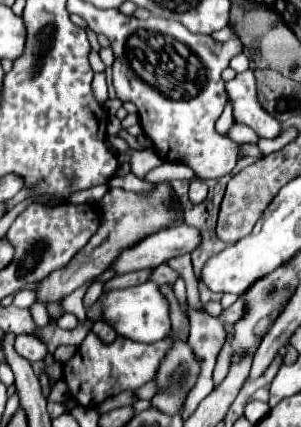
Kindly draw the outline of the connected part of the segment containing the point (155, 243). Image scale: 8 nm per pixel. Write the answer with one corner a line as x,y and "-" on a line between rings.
185,223
179,227
157,231
155,235
149,235
147,239
135,243
135,247
127,247
127,251
121,251
119,259
111,263
111,271
121,275
157,267
161,263
167,263
171,257
191,253
199,245
199,241
199,233

